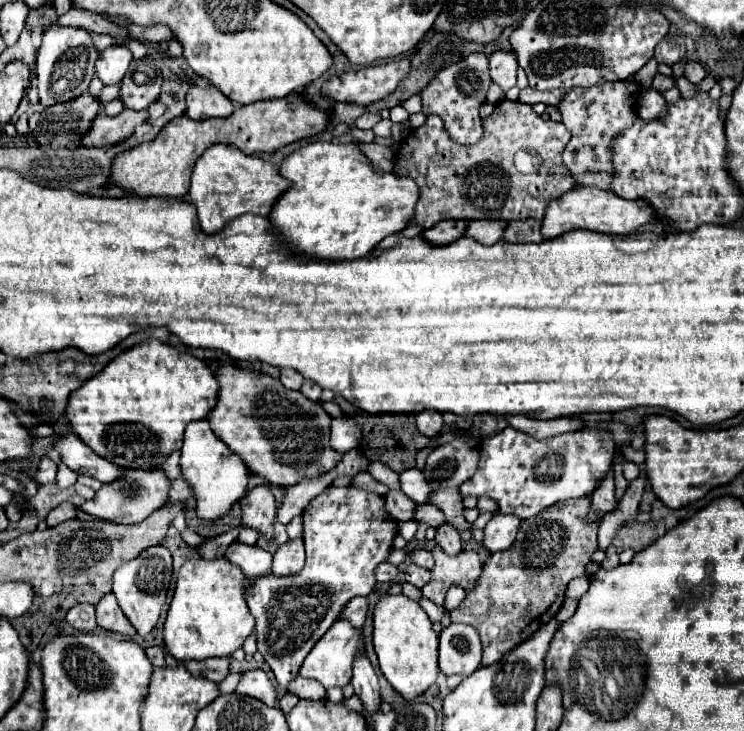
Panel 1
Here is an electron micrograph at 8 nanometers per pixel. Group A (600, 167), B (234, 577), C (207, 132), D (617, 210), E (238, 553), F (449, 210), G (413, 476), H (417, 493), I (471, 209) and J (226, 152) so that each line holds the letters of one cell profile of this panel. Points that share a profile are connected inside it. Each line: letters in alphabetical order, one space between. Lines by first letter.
A
B
C
D
E
F I
G H
J

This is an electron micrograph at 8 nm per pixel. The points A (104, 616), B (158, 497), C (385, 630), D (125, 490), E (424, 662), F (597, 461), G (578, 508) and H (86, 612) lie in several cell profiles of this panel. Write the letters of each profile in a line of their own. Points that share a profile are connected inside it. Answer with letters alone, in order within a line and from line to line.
A
B D
C E
F
G
H

